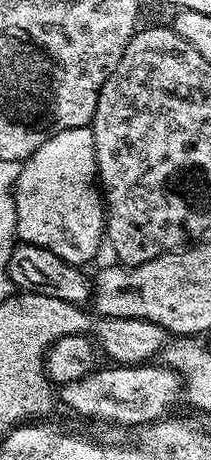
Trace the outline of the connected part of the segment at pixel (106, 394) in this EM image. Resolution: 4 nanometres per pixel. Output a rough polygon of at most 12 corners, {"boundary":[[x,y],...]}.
{"boundary":[[160,365],[97,367],[59,386],[70,412],[153,424],[181,400]]}

